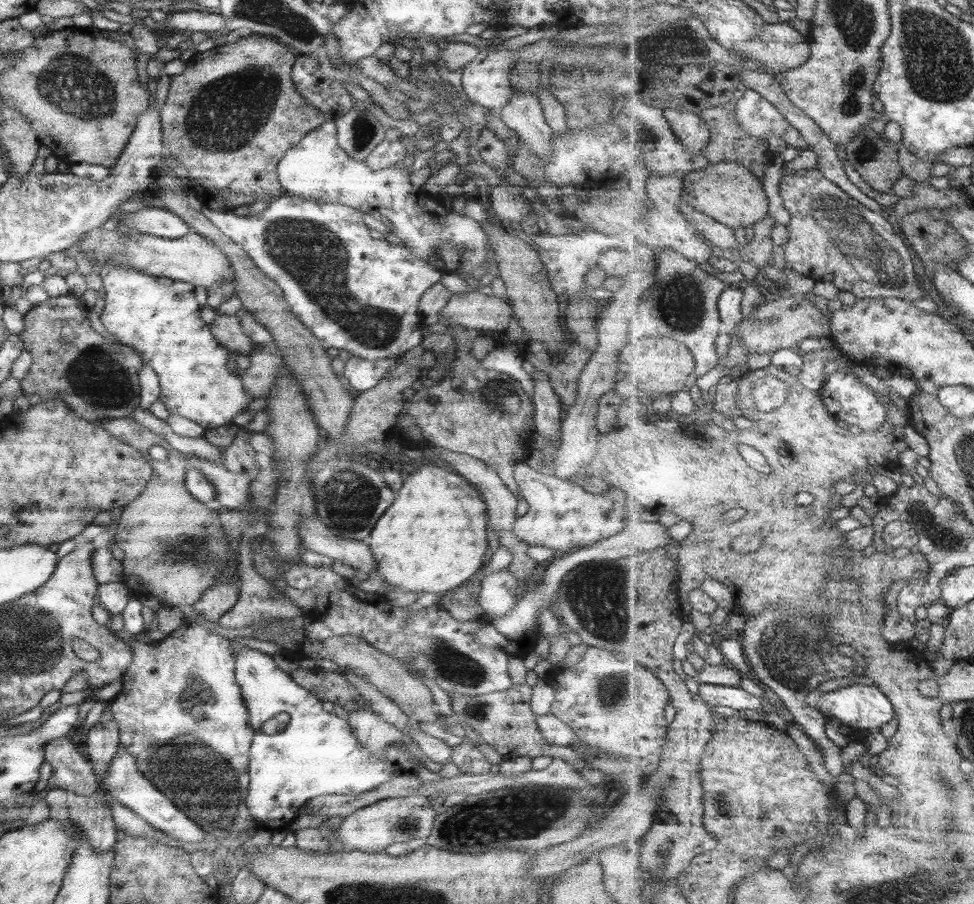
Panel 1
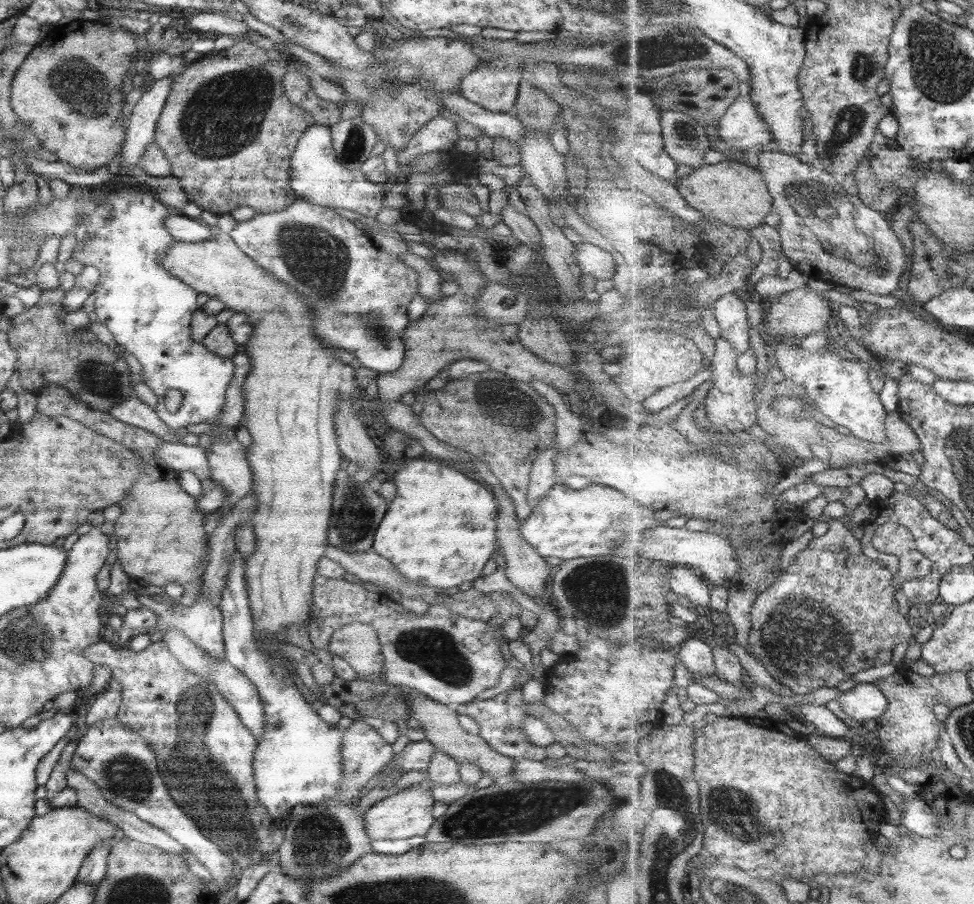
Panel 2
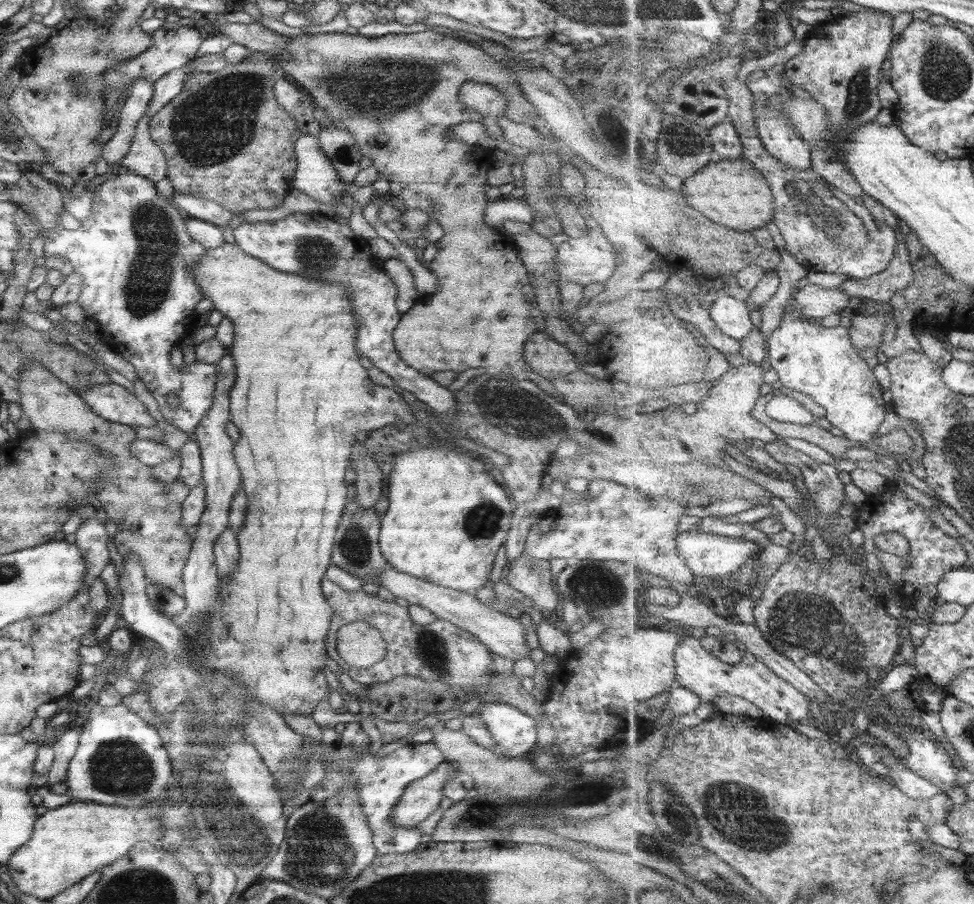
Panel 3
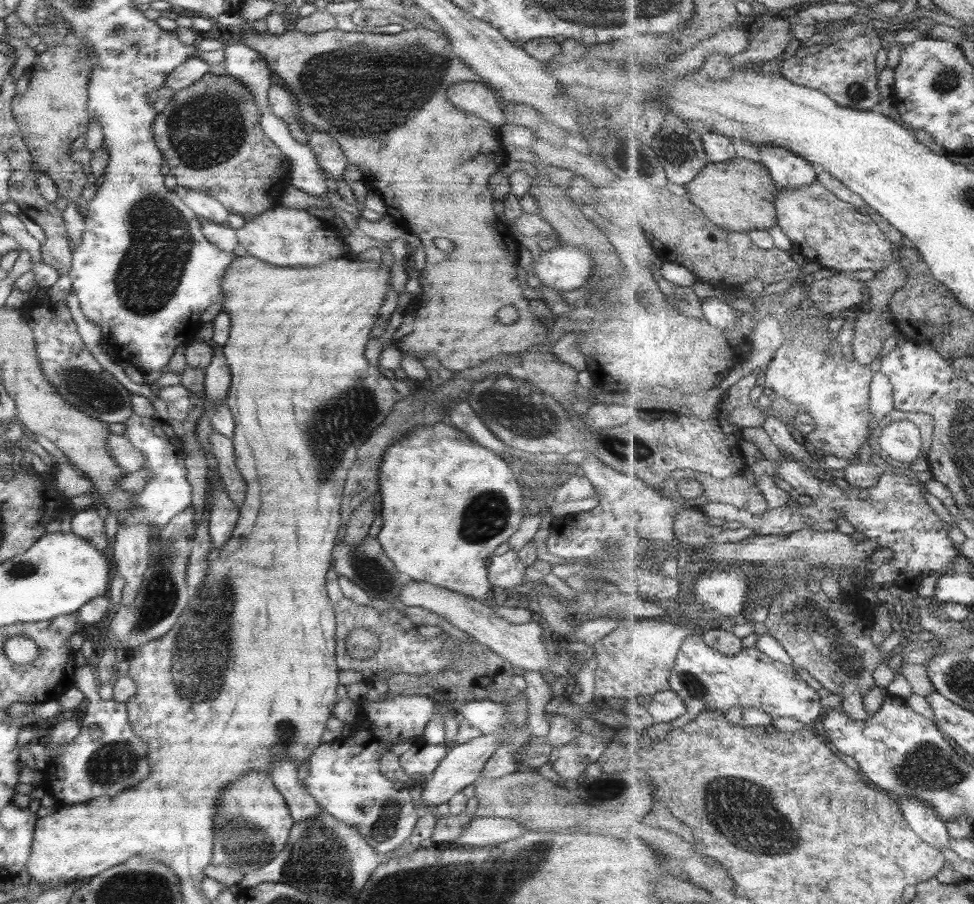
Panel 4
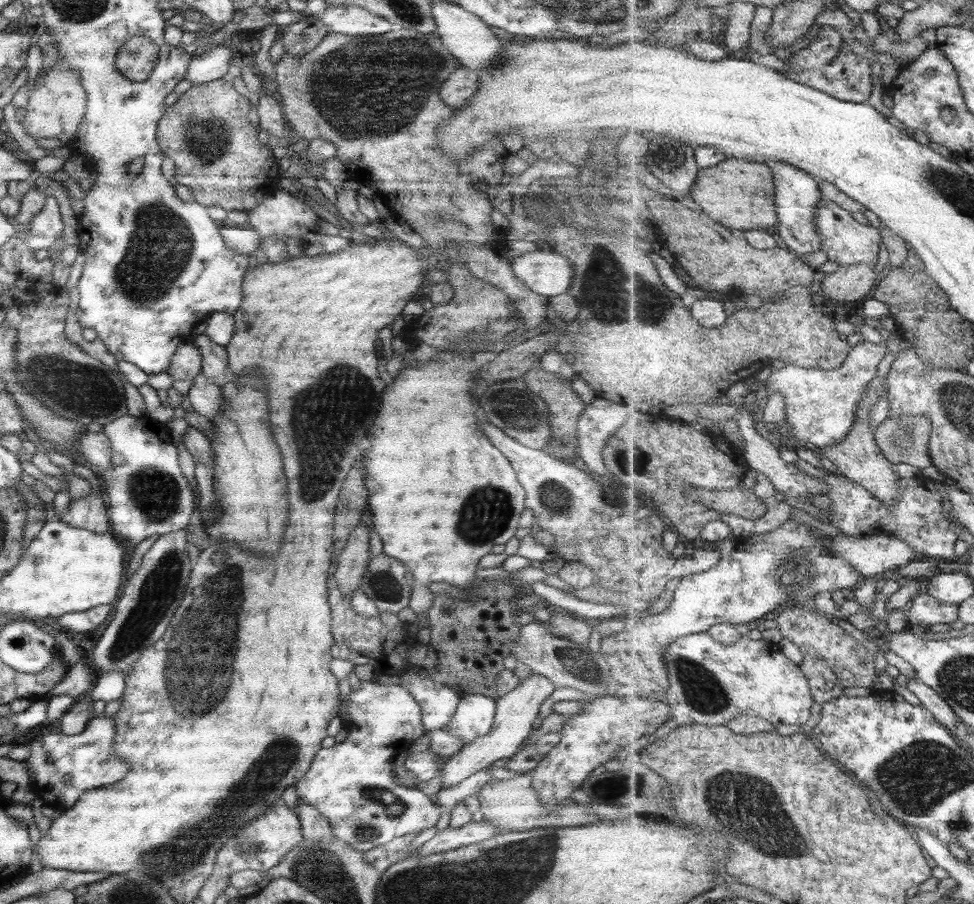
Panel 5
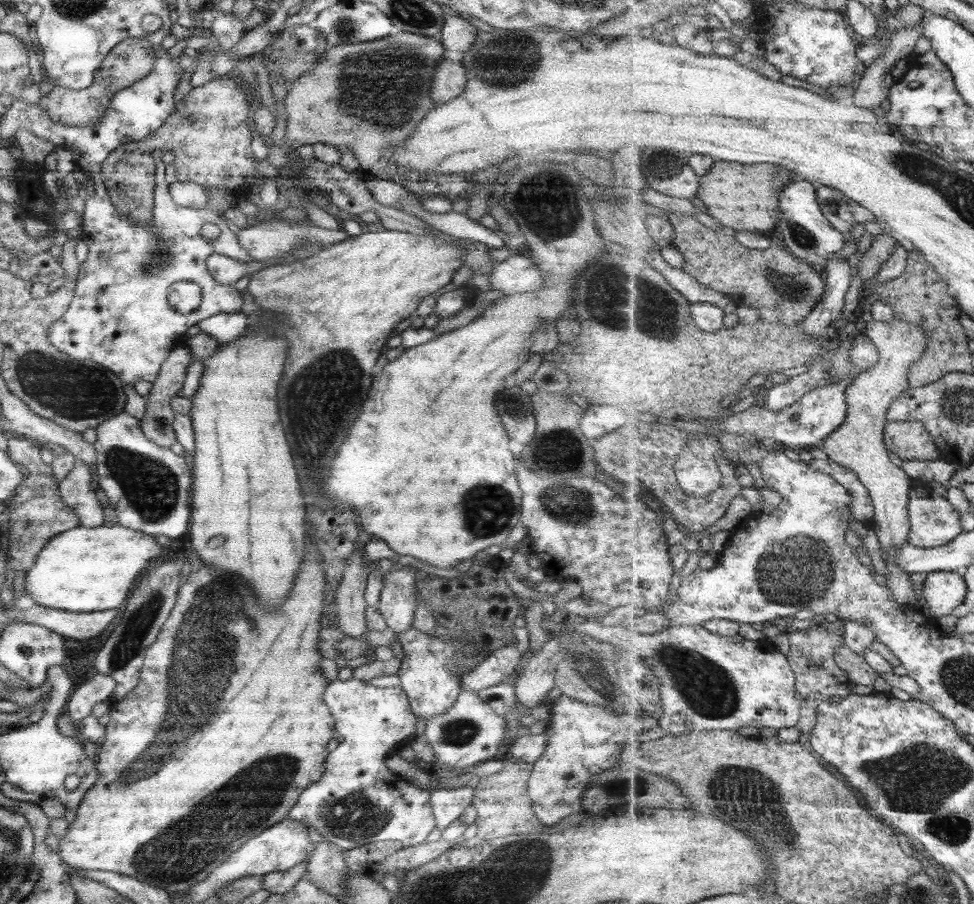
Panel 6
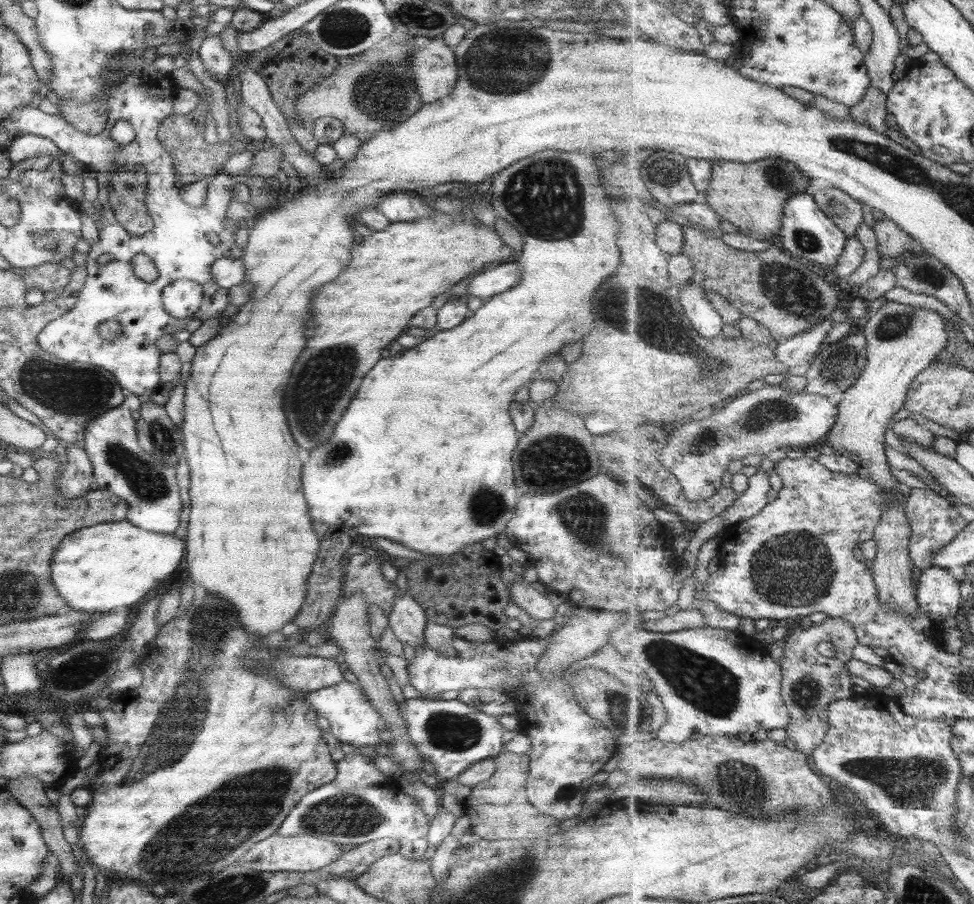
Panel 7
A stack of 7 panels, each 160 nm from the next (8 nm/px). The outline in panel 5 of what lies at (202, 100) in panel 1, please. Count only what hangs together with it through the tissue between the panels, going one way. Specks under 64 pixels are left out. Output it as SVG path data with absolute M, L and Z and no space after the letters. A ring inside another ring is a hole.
M226 78L192 85L182 92L171 106L167 106L157 123L156 141L161 152L173 160L173 177L177 184L192 189L193 201L201 206L219 206L223 210L247 212L264 198L270 197L278 188L278 160L271 155L269 147L257 141L258 130L249 123L249 100L239 95L240 88L235 81Z

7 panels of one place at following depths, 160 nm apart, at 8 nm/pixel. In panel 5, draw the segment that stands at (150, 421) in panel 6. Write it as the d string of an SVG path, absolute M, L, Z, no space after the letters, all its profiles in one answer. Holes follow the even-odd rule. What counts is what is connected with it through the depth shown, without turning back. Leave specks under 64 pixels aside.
M183 342L177 345L177 348L173 351L166 371L172 382L192 380L201 370L200 362L199 349L194 344L190 345Z

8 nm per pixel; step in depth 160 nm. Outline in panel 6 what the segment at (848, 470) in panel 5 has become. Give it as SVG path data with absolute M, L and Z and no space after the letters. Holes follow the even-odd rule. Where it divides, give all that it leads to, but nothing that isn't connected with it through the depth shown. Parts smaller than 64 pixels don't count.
M897 316L888 321L872 319L863 325L861 332L876 343L880 350L879 360L872 369L857 375L848 386L846 421L826 438L821 449L828 459L853 470L869 490L876 511L872 529L878 537L881 549L888 552L908 542L912 530L908 514L912 489L908 472L891 462L888 443L885 442L885 427L888 425L891 405L910 387L909 370L925 354L929 335L922 326Z

